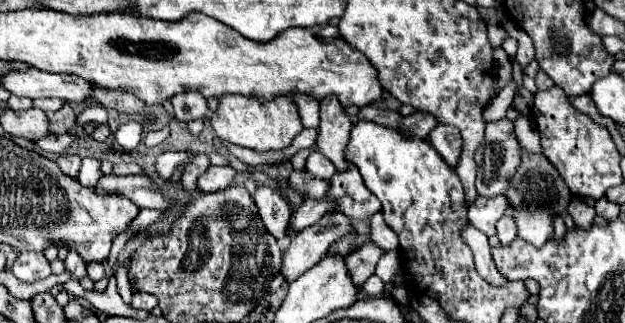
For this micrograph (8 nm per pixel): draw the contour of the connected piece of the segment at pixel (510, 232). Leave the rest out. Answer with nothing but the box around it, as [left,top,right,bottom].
[498,210,516,244]

